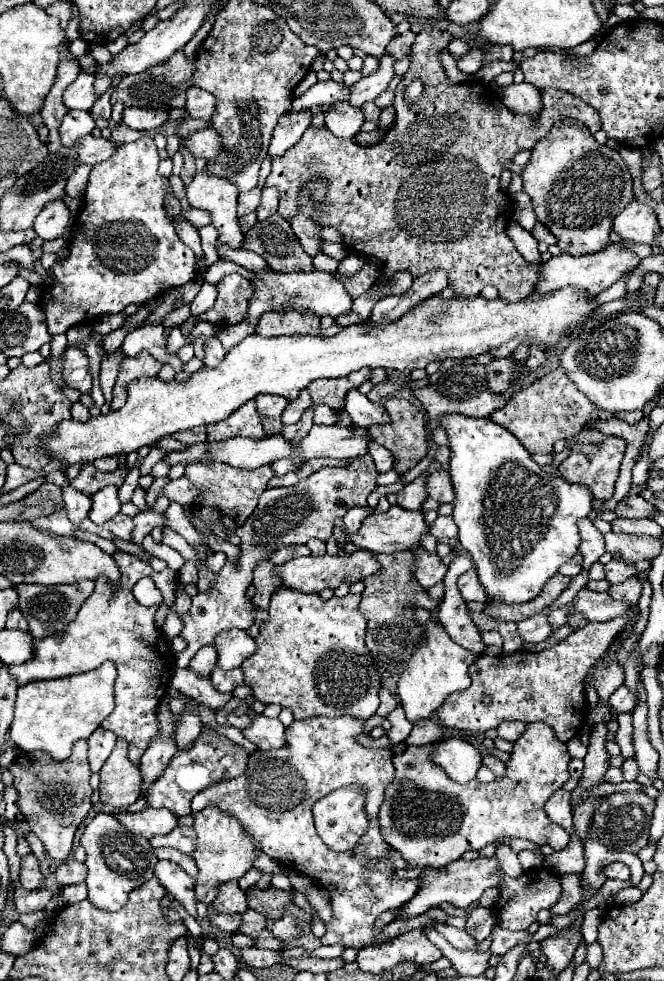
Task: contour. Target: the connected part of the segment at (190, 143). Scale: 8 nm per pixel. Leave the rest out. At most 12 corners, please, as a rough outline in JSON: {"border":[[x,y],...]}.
{"border":[[214,128],[182,140],[196,158],[218,158],[224,140]]}

